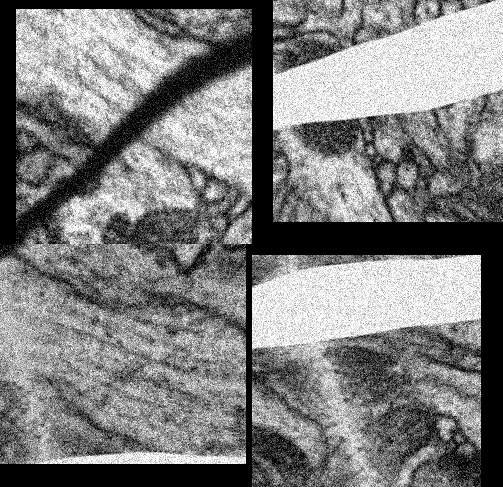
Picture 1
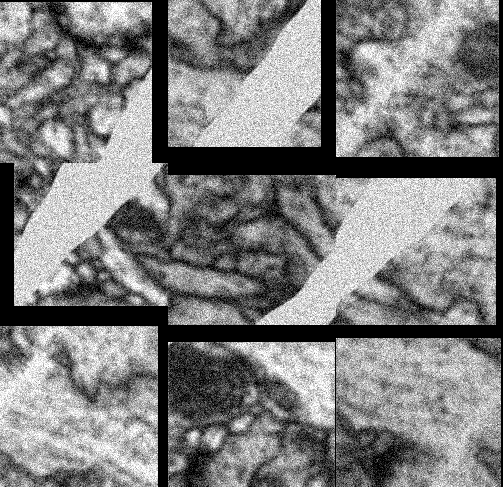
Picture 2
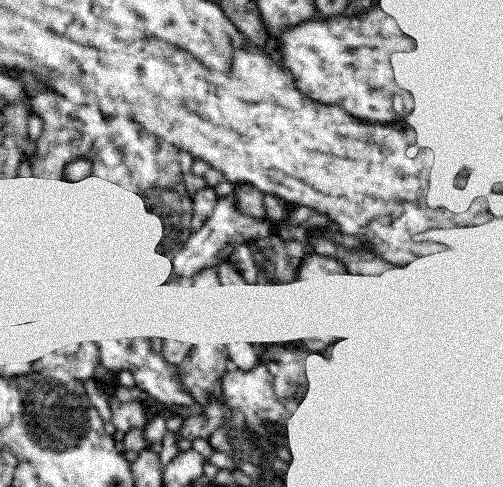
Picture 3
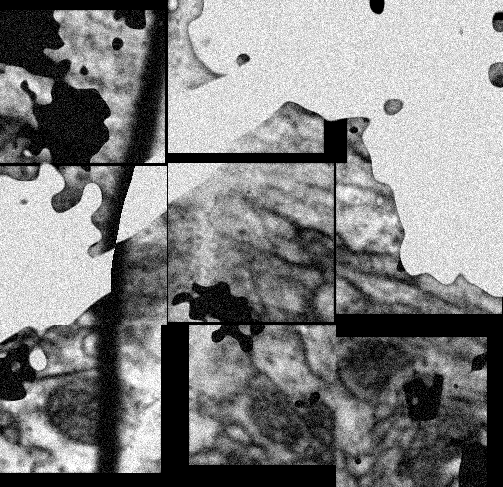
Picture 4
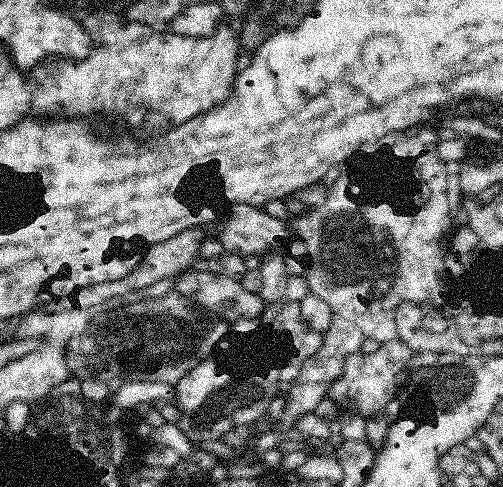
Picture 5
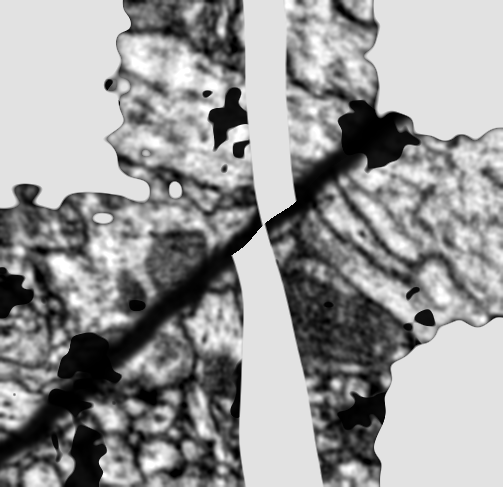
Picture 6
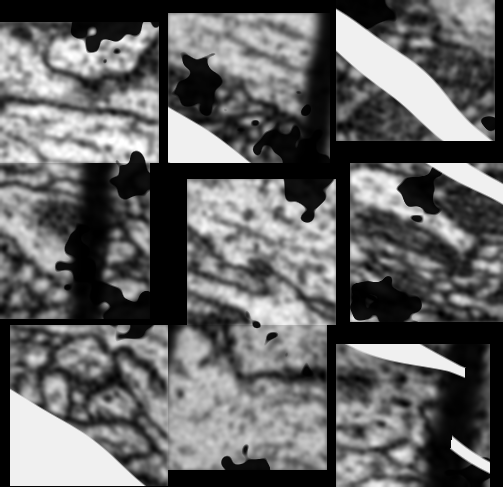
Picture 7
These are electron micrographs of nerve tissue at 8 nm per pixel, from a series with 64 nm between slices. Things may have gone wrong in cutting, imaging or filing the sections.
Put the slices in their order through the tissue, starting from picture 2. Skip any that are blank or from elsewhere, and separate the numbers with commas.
2, 6, 7, 5, 1, 3, 4

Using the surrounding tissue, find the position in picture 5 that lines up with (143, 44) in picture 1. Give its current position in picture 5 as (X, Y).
(380, 16)

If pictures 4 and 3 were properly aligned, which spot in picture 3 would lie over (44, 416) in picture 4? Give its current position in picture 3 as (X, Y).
(20, 425)

